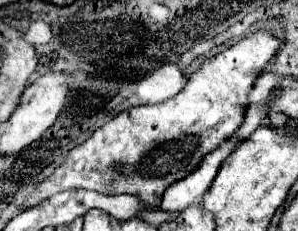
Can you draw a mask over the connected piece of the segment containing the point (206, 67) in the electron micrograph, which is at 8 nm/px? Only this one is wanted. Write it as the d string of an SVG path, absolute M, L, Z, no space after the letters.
M267 30L253 32L203 62L177 96L155 106L137 106L121 112L97 128L83 144L75 146L51 178L27 196L25 206L37 206L45 198L69 188L89 188L103 194L135 194L151 206L159 206L165 188L195 172L203 158L227 142L243 124L249 92L279 46L281 40L275 34Z

